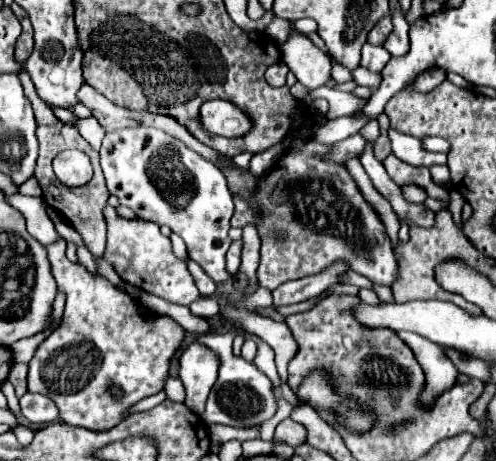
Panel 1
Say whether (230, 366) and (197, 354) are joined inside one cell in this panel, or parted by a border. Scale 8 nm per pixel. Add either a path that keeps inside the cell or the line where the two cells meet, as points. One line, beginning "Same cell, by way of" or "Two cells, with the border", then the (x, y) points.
Two cells, with the border (196, 341), (209, 347), (210, 351), (215, 351), (221, 361), (217, 381), (213, 388), (211, 388), (211, 393), (206, 401), (205, 412), (201, 416)

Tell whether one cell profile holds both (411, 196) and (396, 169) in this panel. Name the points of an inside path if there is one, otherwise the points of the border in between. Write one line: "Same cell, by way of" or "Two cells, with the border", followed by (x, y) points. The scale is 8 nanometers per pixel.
Two cells, with the border (402, 185), (416, 184), (418, 187), (424, 188), (426, 190), (428, 197)

